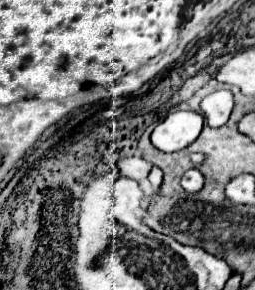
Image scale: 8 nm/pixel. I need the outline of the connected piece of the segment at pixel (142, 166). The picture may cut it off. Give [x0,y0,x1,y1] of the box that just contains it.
[119,155,153,181]

